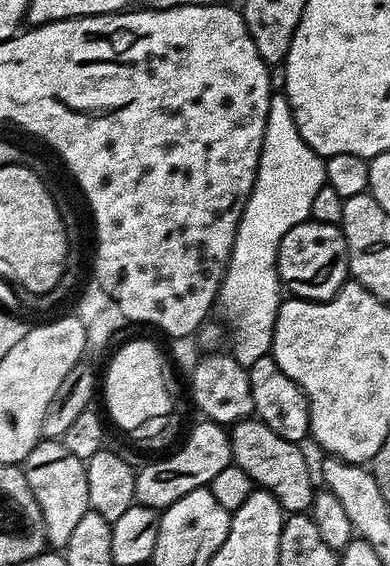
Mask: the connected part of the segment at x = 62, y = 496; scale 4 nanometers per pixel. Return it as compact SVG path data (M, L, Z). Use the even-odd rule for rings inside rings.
M44 439L37 443L36 448L23 461L22 470L30 485L30 493L34 493L38 509L42 509L49 548L63 549L66 541L70 541L70 533L78 525L79 519L90 509L84 465L85 460L74 457L74 453L70 453L62 441L54 439Z

